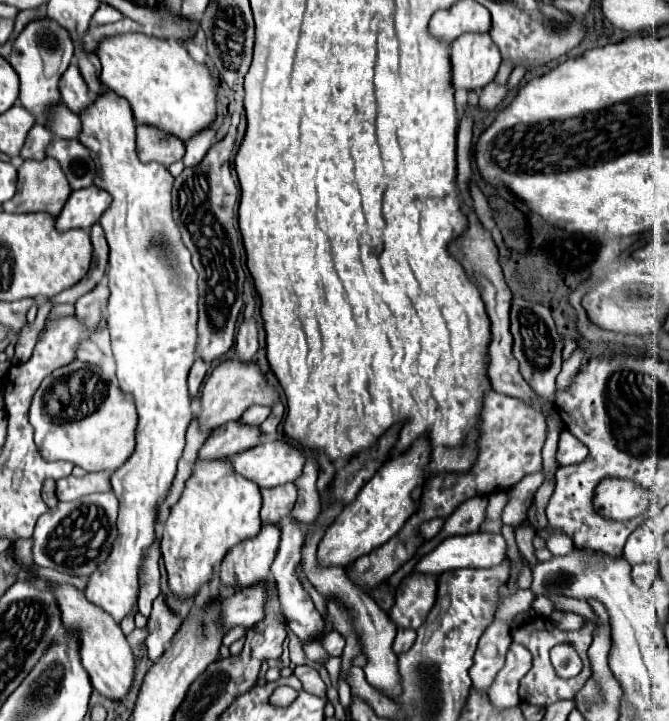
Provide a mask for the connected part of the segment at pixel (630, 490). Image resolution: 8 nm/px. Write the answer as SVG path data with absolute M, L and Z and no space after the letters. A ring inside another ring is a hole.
M615 478L613 492L597 494L593 502L593 510L603 518L627 522L639 514L643 514L651 504L651 494L641 484L633 480Z

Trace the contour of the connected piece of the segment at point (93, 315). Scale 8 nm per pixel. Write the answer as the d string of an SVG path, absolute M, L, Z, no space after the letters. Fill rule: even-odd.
M105 284L95 286L93 292L85 294L79 298L79 302L75 304L75 318L87 328L93 330L97 328L99 320L101 320L101 304L109 298L109 288Z

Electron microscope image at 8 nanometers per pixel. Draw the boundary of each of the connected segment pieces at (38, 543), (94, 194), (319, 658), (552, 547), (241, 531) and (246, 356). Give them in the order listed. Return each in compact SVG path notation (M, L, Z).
M99 492L75 502L59 502L37 520L33 532L33 564L59 570L63 574L89 578L105 562L117 536L117 498L113 492Z
M97 186L75 190L67 204L63 206L61 214L57 216L57 230L71 230L71 228L83 228L89 230L101 214L109 208L109 194Z
M309 642L307 646L303 646L303 650L305 650L305 654L307 654L307 658L309 660L313 660L313 662L321 662L321 664L325 664L331 656L329 656L329 652L319 644L319 642Z
M551 534L549 536L549 540L547 540L547 548L549 548L549 552L553 554L553 556L563 556L563 554L567 554L567 552L571 552L571 550L575 550L575 546L573 546L573 542L563 534Z
M229 460L195 464L195 470L181 494L181 500L173 506L165 522L161 538L161 552L169 576L169 590L177 600L197 596L203 584L213 578L215 566L223 562L229 548L253 538L261 530L259 510L259 486L233 472Z
M251 318L249 322L243 322L239 326L239 332L235 338L235 358L241 362L251 362L257 348L259 348L257 326L255 326L255 320Z

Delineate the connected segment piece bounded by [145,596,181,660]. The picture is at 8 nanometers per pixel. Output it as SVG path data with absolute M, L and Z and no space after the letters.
M159 596L153 602L153 610L151 610L147 628L149 628L149 636L147 636L145 644L149 648L149 658L159 660L165 654L165 650L169 648L177 630L181 628L181 618L171 614L169 608L165 606L163 598Z

